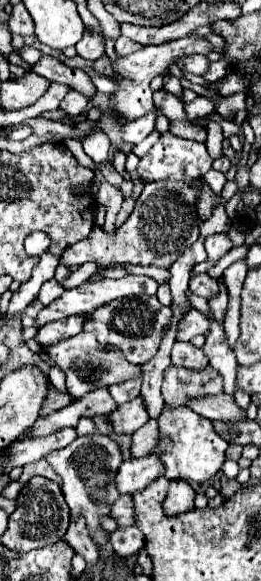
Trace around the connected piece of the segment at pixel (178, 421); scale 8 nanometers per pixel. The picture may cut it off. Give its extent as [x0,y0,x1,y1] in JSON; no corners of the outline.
[152,407,228,483]

